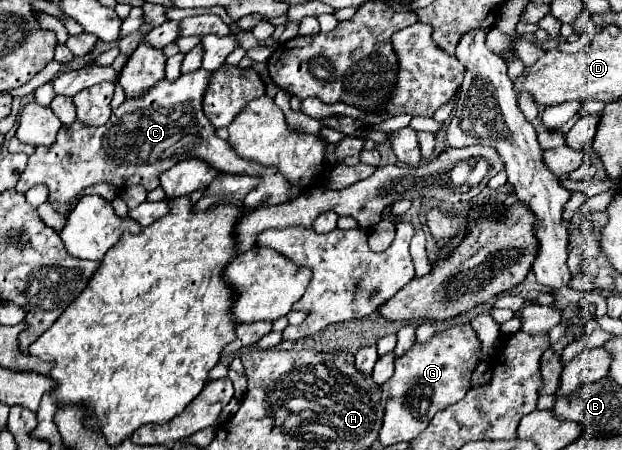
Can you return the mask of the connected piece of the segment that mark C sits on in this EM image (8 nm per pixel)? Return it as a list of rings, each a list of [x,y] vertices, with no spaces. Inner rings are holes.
[[[201,68],[181,74],[175,82],[163,78],[147,94],[143,94],[143,98],[127,98],[119,108],[113,110],[109,122],[103,126],[91,128],[79,124],[77,120],[71,126],[61,126],[55,144],[41,146],[33,156],[29,156],[27,170],[19,178],[17,190],[27,192],[35,184],[45,184],[51,192],[53,208],[65,214],[77,194],[91,184],[109,182],[117,190],[123,186],[129,188],[141,184],[147,190],[153,190],[159,186],[161,172],[185,158],[201,158],[225,174],[259,176],[260,182],[245,197],[244,206],[254,208],[266,204],[266,201],[263,202],[266,196],[271,196],[267,204],[283,204],[297,198],[303,192],[299,186],[287,182],[283,174],[271,170],[271,166],[267,168],[239,158],[235,150],[231,150],[231,144],[215,134],[215,126],[207,120],[201,108],[209,76],[211,72]]]

